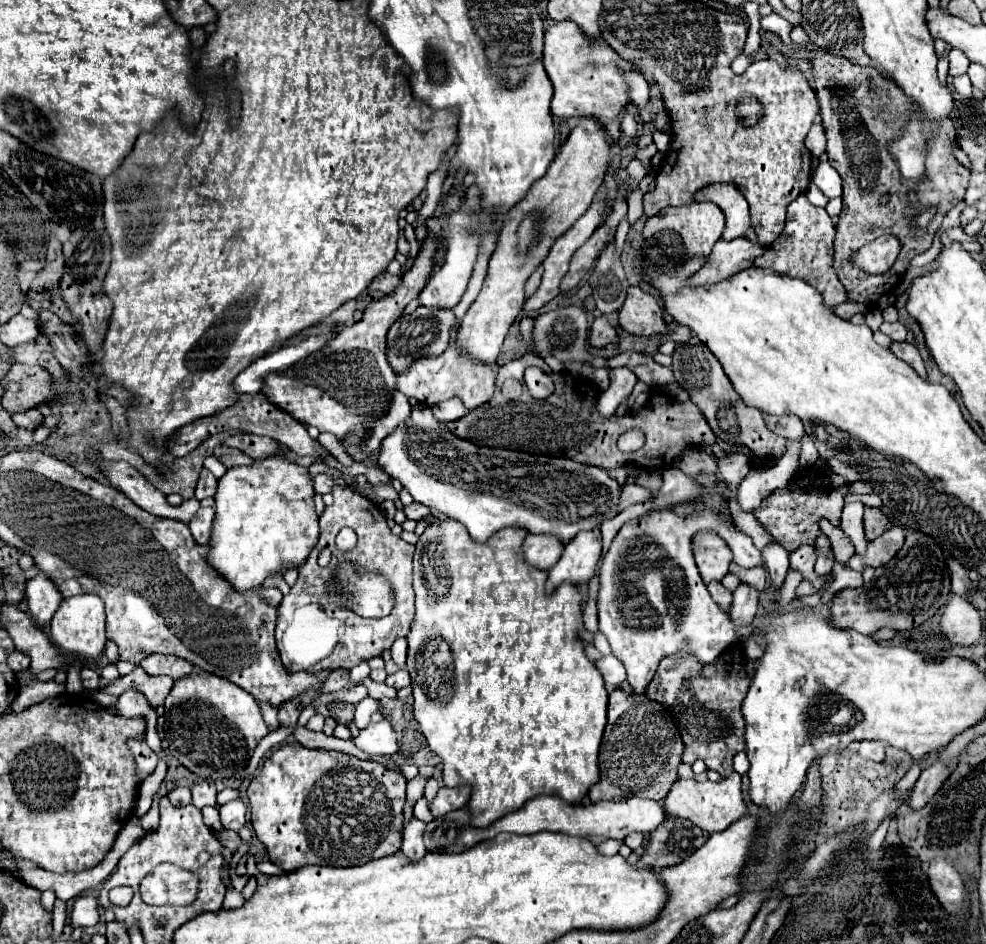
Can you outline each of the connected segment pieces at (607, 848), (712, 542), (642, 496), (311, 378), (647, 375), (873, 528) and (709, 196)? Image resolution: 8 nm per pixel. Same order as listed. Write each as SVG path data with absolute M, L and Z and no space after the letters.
M609 839L598 845L598 852L604 856L612 856L618 853L623 841Z
M698 532L692 540L696 566L704 584L712 580L722 580L728 574L728 566L732 562L732 550L716 532Z
M626 484L622 488L622 494L620 494L620 508L618 508L618 512L622 512L624 508L628 508L628 506L632 506L636 502L644 502L648 498L648 494L650 492L646 488L638 486L638 484Z
M426 236L420 244L416 260L404 272L396 290L380 300L372 300L366 306L364 318L360 322L356 322L354 326L340 328L336 338L332 338L328 346L324 346L330 350L330 354L318 350L316 354L310 354L308 358L296 362L296 366L290 366L286 372L268 374L260 392L274 406L288 412L298 422L316 426L320 432L332 432L338 438L342 438L358 422L364 424L368 420L384 416L390 406L392 392L396 390L396 372L386 358L386 334L388 328L402 316L404 306L410 300L418 298L418 294L426 286L436 264L438 248L438 240Z
M634 350L622 352L622 354L618 354L606 362L606 368L610 368L610 370L618 368L618 366L632 368L632 372L638 376L638 380L642 380L648 386L656 386L656 384L666 386L666 384L674 382L670 368L656 364L650 356L634 352Z
M864 508L864 534L866 540L874 540L878 538L882 532L890 530L894 524L882 514L880 508Z
M710 184L696 192L696 202L714 202L720 206L720 210L726 216L726 228L722 238L734 240L738 236L744 236L750 228L750 216L748 216L748 202L742 196L742 192L734 184Z

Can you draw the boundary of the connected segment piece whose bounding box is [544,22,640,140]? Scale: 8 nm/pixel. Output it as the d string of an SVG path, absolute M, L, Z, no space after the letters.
M556 22L556 24L550 24L546 28L546 48L544 48L544 68L554 84L554 98L552 98L552 114L556 118L574 118L574 116L590 116L590 118L598 118L602 128L606 130L606 134L610 138L618 138L618 132L620 132L620 110L626 108L628 104L632 104L632 98L630 98L630 88L628 88L628 82L624 80L624 72L628 70L636 70L640 72L638 68L634 68L632 62L620 58L602 38L588 38L580 26L576 26L574 22Z

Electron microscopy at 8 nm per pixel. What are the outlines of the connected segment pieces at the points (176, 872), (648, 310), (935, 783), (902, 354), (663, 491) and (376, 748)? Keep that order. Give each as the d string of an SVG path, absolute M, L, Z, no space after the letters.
M160 864L156 866L144 880L142 880L142 898L150 904L174 904L174 906L190 906L198 896L198 876L186 868L174 864Z
M638 286L628 288L628 298L618 316L620 326L634 336L666 334L666 322L662 318L660 302L652 294L642 292Z
M940 760L934 762L930 768L924 768L918 782L914 784L912 792L910 792L910 802L908 806L912 810L920 810L922 806L926 806L926 802L936 794L936 790L942 786L942 782L950 776L950 772L956 768L958 764L950 764L950 766L944 766Z
M894 342L894 344L890 346L890 350L892 350L900 360L904 360L906 364L910 364L910 366L918 372L918 376L926 378L926 368L924 368L924 362L922 362L920 352L916 350L916 346L906 344L906 342Z
M668 468L668 470L664 470L664 486L660 488L660 494L654 500L654 510L670 508L672 504L678 504L678 502L696 500L704 494L706 494L706 490L702 486L698 486L682 470Z
M380 720L378 724L370 724L366 730L360 730L352 742L370 754L388 754L394 756L398 752L398 740L388 720Z

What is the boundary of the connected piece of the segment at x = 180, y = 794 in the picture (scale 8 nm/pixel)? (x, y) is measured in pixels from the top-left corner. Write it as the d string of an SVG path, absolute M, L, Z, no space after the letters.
M174 788L172 792L168 792L168 798L174 806L190 804L190 788Z

